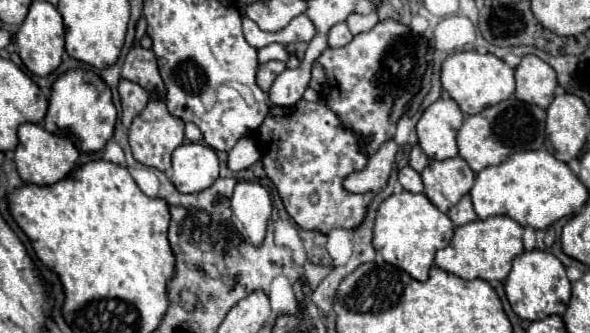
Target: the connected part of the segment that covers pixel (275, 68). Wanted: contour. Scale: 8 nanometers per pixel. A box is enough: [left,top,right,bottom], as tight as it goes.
[257,60,287,92]

